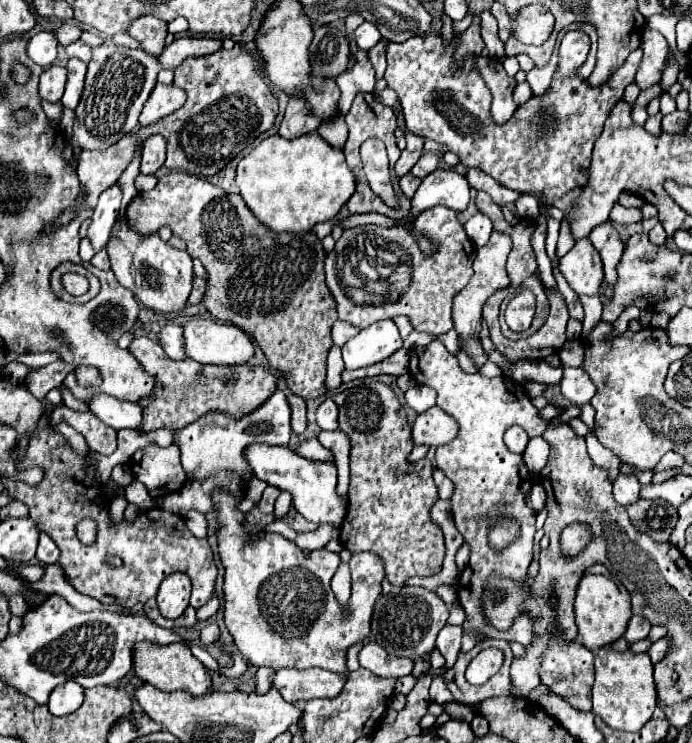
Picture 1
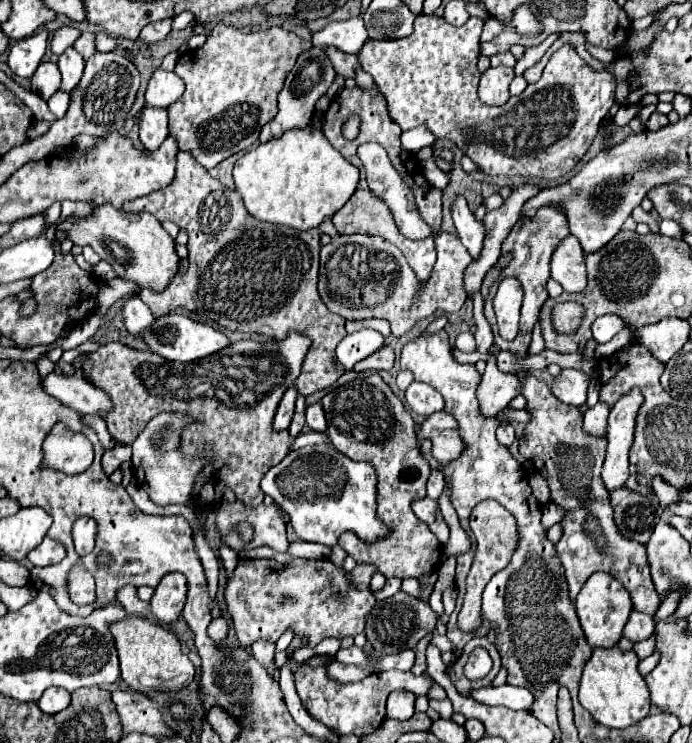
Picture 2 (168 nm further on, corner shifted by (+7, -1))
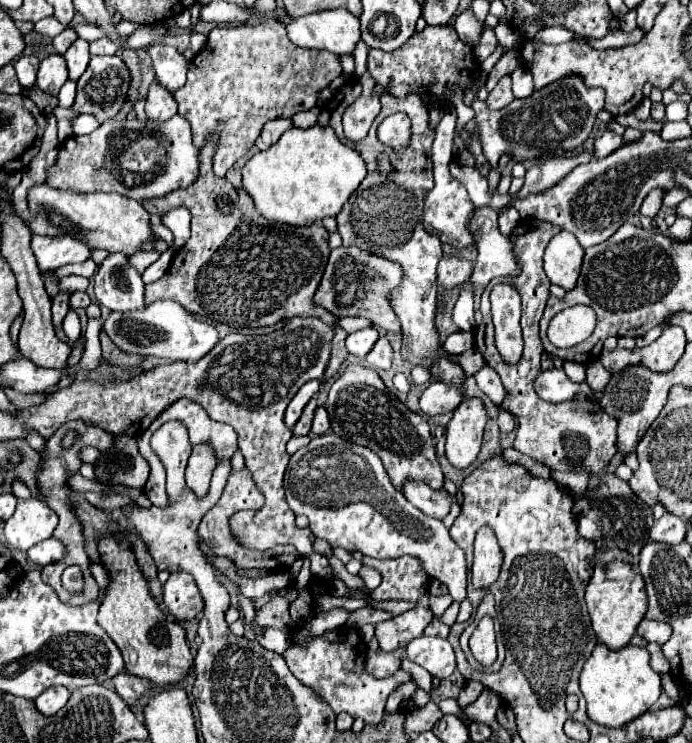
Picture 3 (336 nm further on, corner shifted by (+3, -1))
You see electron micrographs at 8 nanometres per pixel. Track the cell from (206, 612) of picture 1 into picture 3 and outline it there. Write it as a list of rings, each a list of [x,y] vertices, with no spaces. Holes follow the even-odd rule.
[[[195,445],[187,465],[187,485],[193,487],[195,495],[203,497],[209,491],[209,479],[213,473],[213,453],[207,445]]]

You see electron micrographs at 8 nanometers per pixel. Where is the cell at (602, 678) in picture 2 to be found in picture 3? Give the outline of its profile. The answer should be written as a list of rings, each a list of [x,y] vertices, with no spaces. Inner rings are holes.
[[[597,645],[583,665],[579,685],[587,701],[589,719],[605,727],[623,727],[623,723],[647,713],[661,695],[659,673],[651,669],[649,653],[633,645],[625,645],[617,651],[611,651],[607,645]]]

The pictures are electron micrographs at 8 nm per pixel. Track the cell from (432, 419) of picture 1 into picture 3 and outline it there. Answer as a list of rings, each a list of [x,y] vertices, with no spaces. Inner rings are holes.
[[[479,397],[461,401],[453,411],[453,417],[445,425],[445,455],[453,467],[465,469],[475,461],[487,419],[487,409]]]

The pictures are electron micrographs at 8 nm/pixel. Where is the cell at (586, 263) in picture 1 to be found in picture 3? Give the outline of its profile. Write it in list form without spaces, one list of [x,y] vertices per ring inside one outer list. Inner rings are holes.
[[[561,231],[555,235],[555,239],[549,241],[543,263],[551,283],[571,291],[571,287],[577,285],[577,277],[581,273],[583,247],[579,247],[579,241],[571,233]]]

